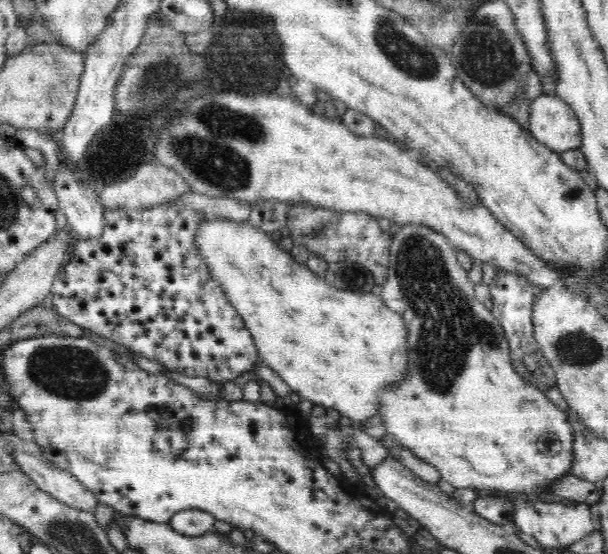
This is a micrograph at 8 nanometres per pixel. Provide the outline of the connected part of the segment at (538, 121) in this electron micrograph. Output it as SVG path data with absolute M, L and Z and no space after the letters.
M542 94L530 103L527 127L533 138L560 154L582 144L580 121L560 97Z

